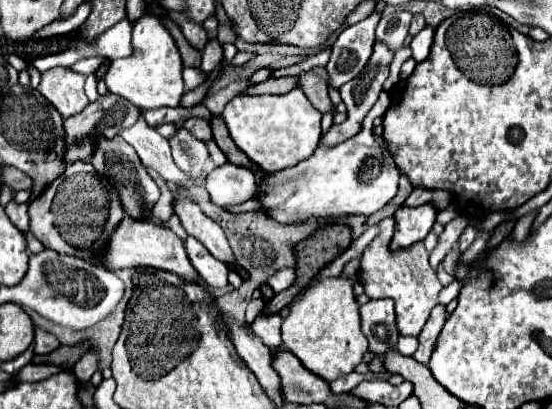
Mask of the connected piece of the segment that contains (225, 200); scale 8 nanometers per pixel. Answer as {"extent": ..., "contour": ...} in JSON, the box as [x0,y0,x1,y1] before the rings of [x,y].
{"extent":[205,162,257,208],"contour":[[[231,162],[211,172],[207,176],[205,188],[211,196],[211,202],[217,204],[219,208],[243,204],[257,194],[257,182],[253,172],[249,168],[235,166]]]}

